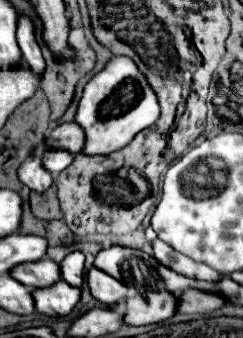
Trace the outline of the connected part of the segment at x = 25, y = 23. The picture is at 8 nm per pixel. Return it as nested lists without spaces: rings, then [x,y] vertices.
[[[24,16],[18,18],[18,46],[22,50],[22,58],[26,60],[30,72],[36,74],[38,78],[42,78],[44,58],[42,58],[40,46],[38,46],[36,36],[34,36],[34,24],[30,18],[24,18]]]

